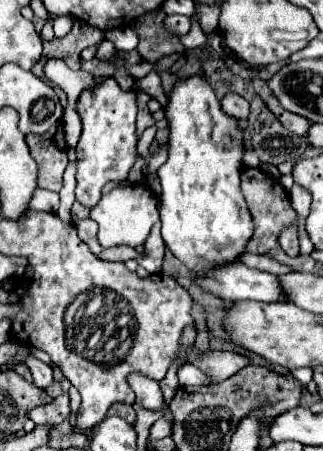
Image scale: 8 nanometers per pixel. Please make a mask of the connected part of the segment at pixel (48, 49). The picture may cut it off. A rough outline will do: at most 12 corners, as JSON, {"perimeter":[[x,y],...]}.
{"perimeter":[[76,21],[66,37],[44,41],[32,71],[46,81],[42,67],[62,57],[80,69],[80,51],[104,39],[104,31]]}

